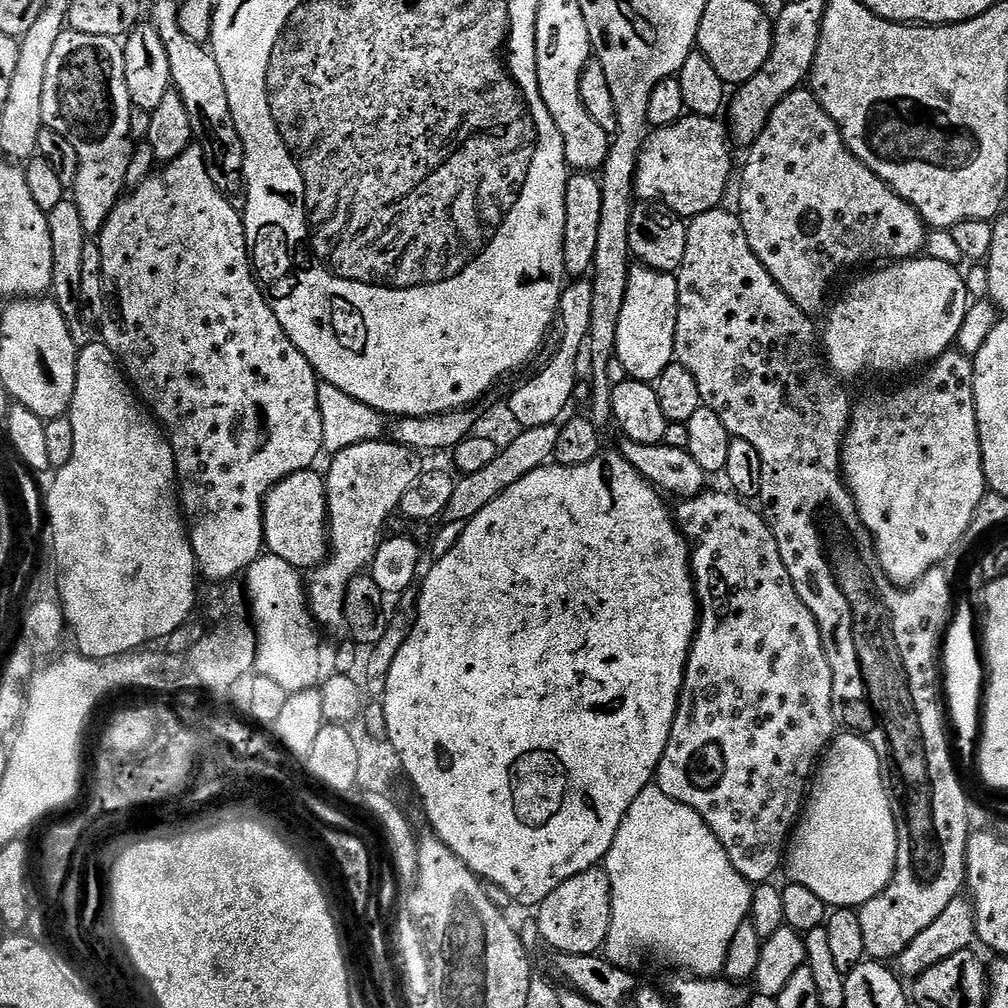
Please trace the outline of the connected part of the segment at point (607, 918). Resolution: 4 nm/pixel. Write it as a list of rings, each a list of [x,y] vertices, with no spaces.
[[[600,866],[582,870],[582,874],[574,874],[574,878],[562,882],[558,890],[551,892],[538,905],[537,912],[540,913],[536,916],[536,928],[553,953],[597,955],[608,943],[612,921],[610,878]]]

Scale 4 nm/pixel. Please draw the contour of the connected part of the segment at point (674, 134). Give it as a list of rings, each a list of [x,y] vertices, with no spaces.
[[[685,114],[670,126],[649,131],[636,167],[636,194],[649,204],[665,204],[685,218],[691,218],[721,207],[728,192],[728,179],[732,176],[734,145],[728,135],[728,125],[715,116]]]

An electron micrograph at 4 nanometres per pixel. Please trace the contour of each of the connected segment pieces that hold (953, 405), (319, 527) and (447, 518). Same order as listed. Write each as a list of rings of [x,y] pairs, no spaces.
[[[959,350],[943,352],[939,358],[927,365],[924,377],[917,384],[904,384],[897,392],[889,396],[876,396],[873,400],[864,400],[857,403],[852,409],[852,420],[848,423],[848,433],[844,435],[842,445],[842,471],[844,483],[852,493],[858,514],[866,526],[866,530],[876,541],[876,555],[880,557],[882,570],[889,576],[892,583],[901,586],[917,584],[927,572],[943,565],[944,560],[953,554],[958,541],[966,534],[971,520],[978,510],[986,493],[984,478],[984,463],[980,449],[980,431],[976,417],[976,399],[974,398],[974,366],[973,357],[965,356]]]
[[[316,470],[290,474],[282,482],[278,482],[264,499],[264,543],[267,551],[273,556],[282,558],[282,562],[290,562],[298,570],[311,570],[323,564],[329,551],[328,534],[328,495],[324,485],[325,477]]]
[[[556,424],[519,431],[519,435],[496,454],[493,462],[477,473],[463,475],[455,483],[452,496],[440,517],[441,525],[446,526],[453,522],[468,523],[519,479],[549,463],[555,455],[559,433]]]

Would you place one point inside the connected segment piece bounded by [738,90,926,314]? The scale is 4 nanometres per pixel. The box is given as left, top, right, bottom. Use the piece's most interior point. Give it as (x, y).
(810, 207)

